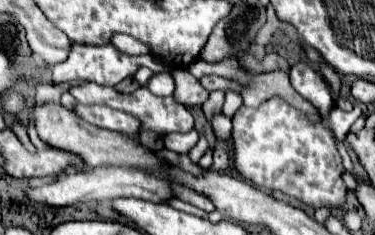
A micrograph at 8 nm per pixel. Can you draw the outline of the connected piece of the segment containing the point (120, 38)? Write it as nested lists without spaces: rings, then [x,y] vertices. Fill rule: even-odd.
[[[115,33],[115,37],[111,37],[111,45],[115,49],[119,49],[121,53],[127,53],[127,55],[145,55],[145,53],[149,53],[149,47],[147,45],[137,43],[137,39],[133,39],[129,35]]]

